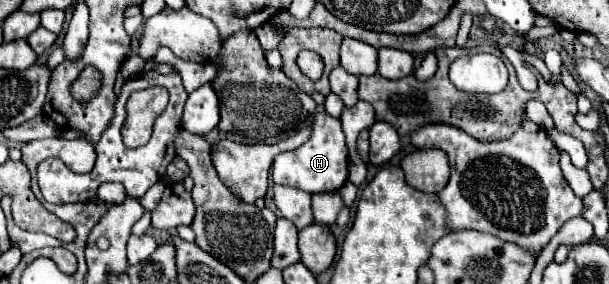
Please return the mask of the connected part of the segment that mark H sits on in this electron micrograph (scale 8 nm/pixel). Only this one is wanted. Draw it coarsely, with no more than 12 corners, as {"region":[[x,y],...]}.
{"region":[[315,114],[311,138],[277,154],[275,184],[309,194],[349,176],[341,122]]}

